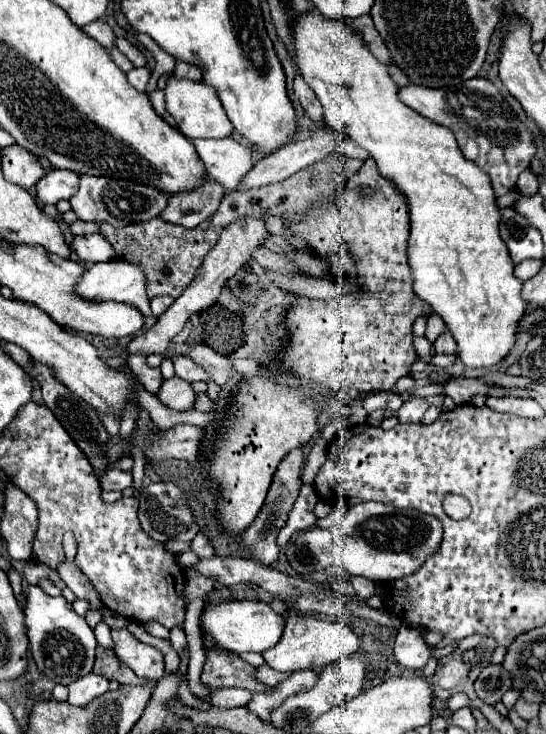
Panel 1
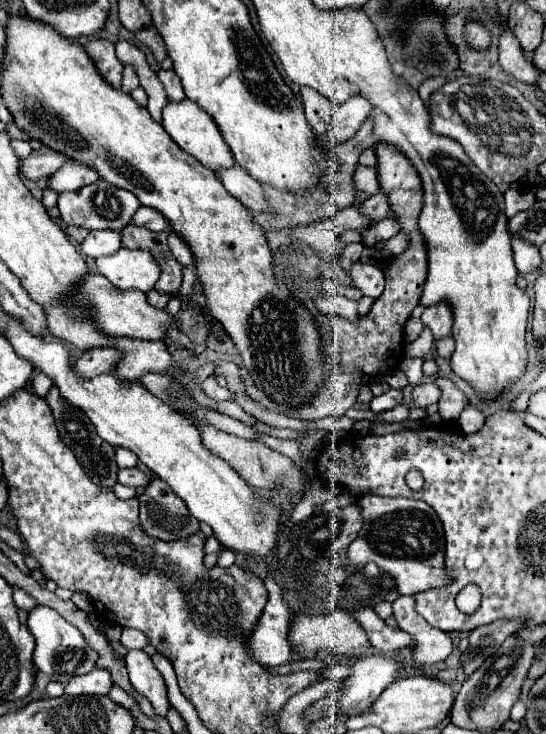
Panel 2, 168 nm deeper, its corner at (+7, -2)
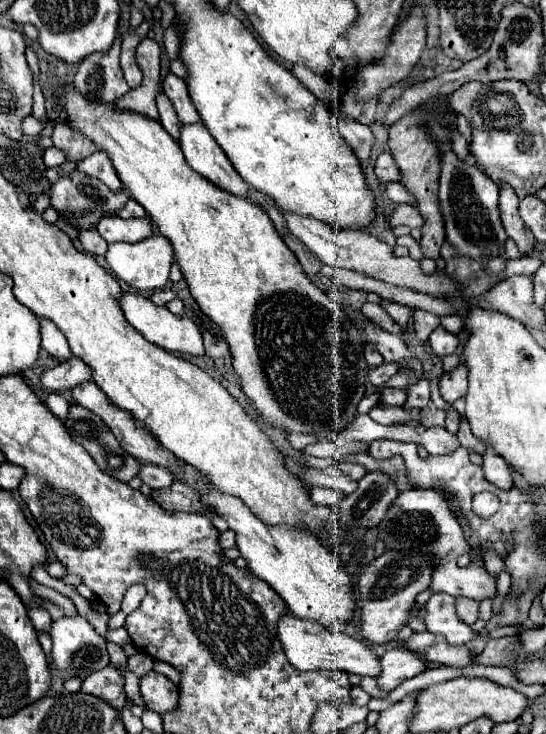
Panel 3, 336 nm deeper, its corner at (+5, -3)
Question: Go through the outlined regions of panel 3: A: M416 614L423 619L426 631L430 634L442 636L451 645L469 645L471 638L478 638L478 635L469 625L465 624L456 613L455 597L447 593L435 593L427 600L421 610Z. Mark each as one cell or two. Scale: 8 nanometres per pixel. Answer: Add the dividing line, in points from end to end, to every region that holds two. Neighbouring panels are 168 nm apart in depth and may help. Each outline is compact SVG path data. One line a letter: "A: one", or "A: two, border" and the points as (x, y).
A: one

